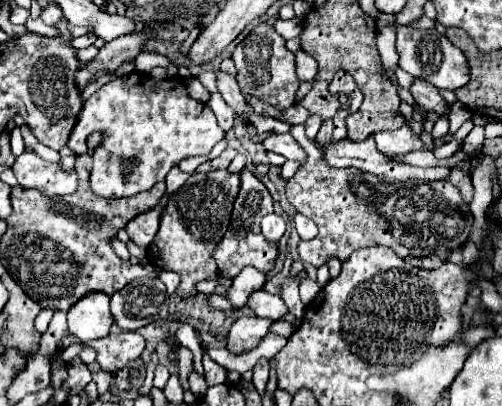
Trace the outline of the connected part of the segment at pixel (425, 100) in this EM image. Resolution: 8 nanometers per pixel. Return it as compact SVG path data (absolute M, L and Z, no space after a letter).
M415 79L413 87L411 87L411 95L415 97L415 101L427 109L427 111L433 111L437 115L447 115L449 113L449 103L439 95L439 89L433 87L431 83L425 83L421 79Z

